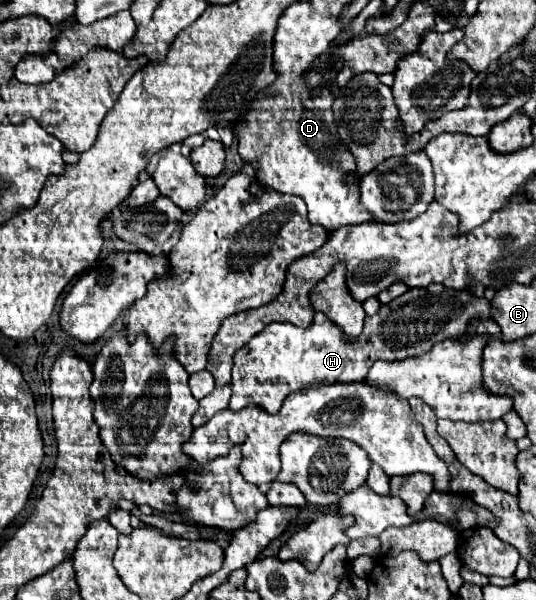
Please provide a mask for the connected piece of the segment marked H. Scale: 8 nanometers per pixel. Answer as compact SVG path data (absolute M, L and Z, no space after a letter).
M433 283L427 289L409 289L391 303L381 305L377 315L365 317L363 333L349 341L343 339L339 327L323 313L315 313L315 321L307 329L291 323L271 323L235 353L229 409L239 411L247 405L257 405L269 415L275 415L283 399L293 391L335 383L359 383L377 359L399 361L423 355L445 337L461 337L473 317L489 317L489 311L489 301L473 297L467 289L453 291Z

